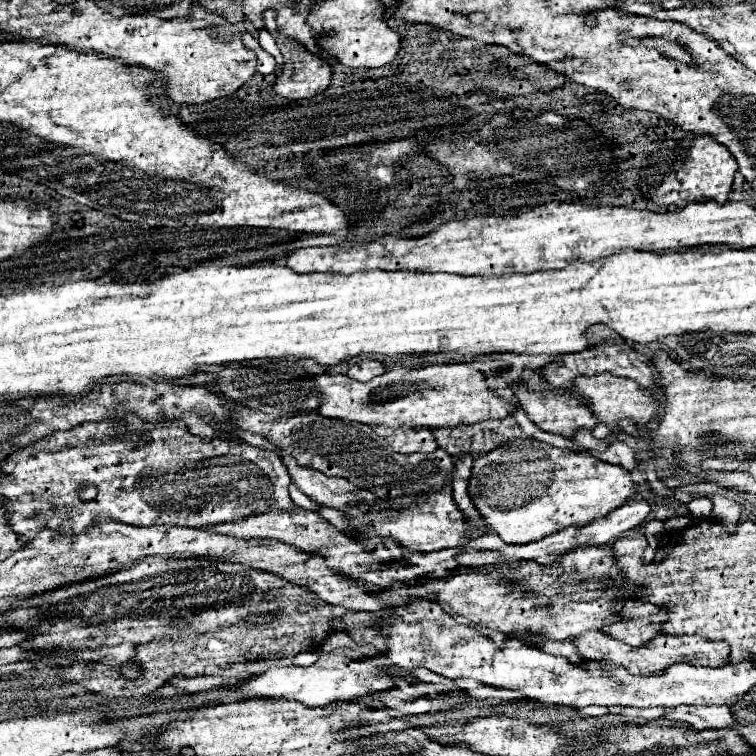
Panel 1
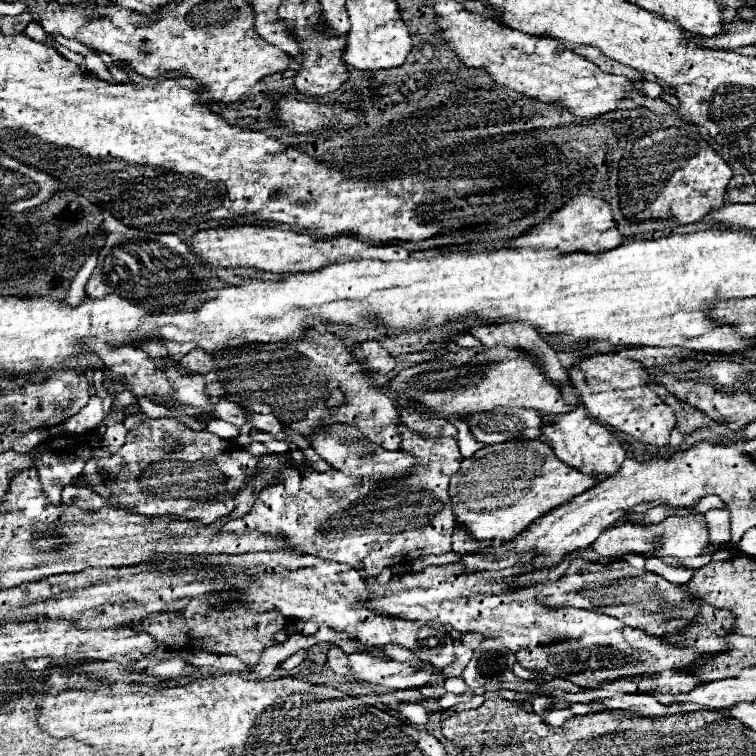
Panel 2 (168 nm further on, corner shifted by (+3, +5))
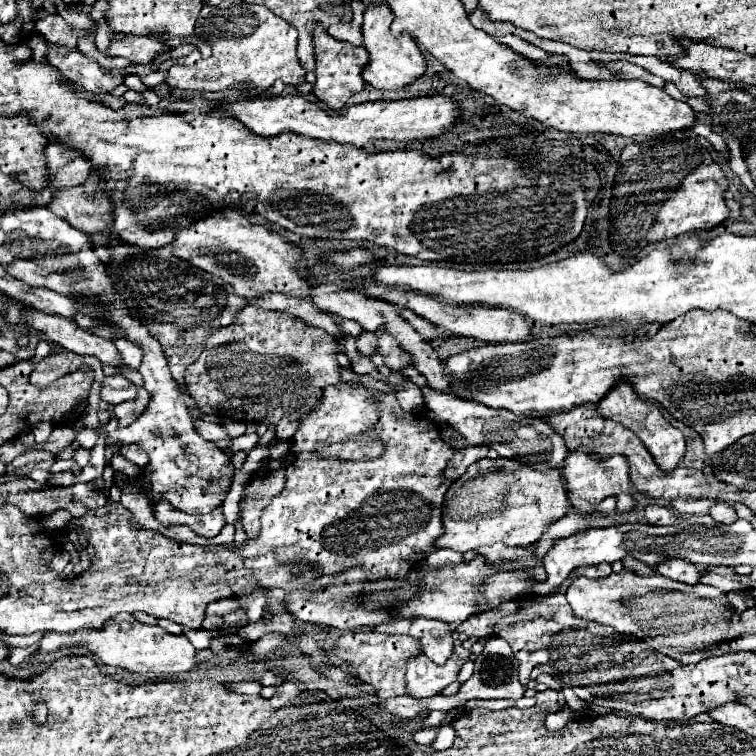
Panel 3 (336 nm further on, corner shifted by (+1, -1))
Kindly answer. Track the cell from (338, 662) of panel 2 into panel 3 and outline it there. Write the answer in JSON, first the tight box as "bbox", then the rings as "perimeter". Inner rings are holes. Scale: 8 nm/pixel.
{"bbox":[333,632,421,698],"perimeter":[[[345,632],[337,638],[333,650],[339,660],[343,660],[361,682],[375,688],[379,698],[393,698],[407,694],[405,692],[405,660],[417,656],[421,652],[419,642],[411,636],[387,636],[385,640],[379,638],[377,632]]]}

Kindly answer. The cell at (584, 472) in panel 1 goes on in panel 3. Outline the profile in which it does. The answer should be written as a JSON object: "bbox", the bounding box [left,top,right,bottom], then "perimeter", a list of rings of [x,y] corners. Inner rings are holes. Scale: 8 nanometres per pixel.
{"bbox":[437,458,573,552],"perimeter":[[[483,458],[471,464],[471,468],[461,476],[461,480],[453,482],[453,492],[445,494],[443,504],[443,526],[445,532],[437,538],[437,548],[451,548],[457,552],[469,552],[485,544],[503,542],[507,546],[525,546],[533,544],[537,536],[545,530],[549,520],[557,520],[557,516],[565,516],[571,512],[573,504],[569,500],[569,492],[565,490],[565,480],[559,468],[537,470],[531,464],[523,464],[517,458]],[[477,472],[505,472],[505,508],[501,512],[489,512],[489,516],[461,516],[461,512],[469,512],[473,504],[469,504],[469,480],[477,476]]]}

